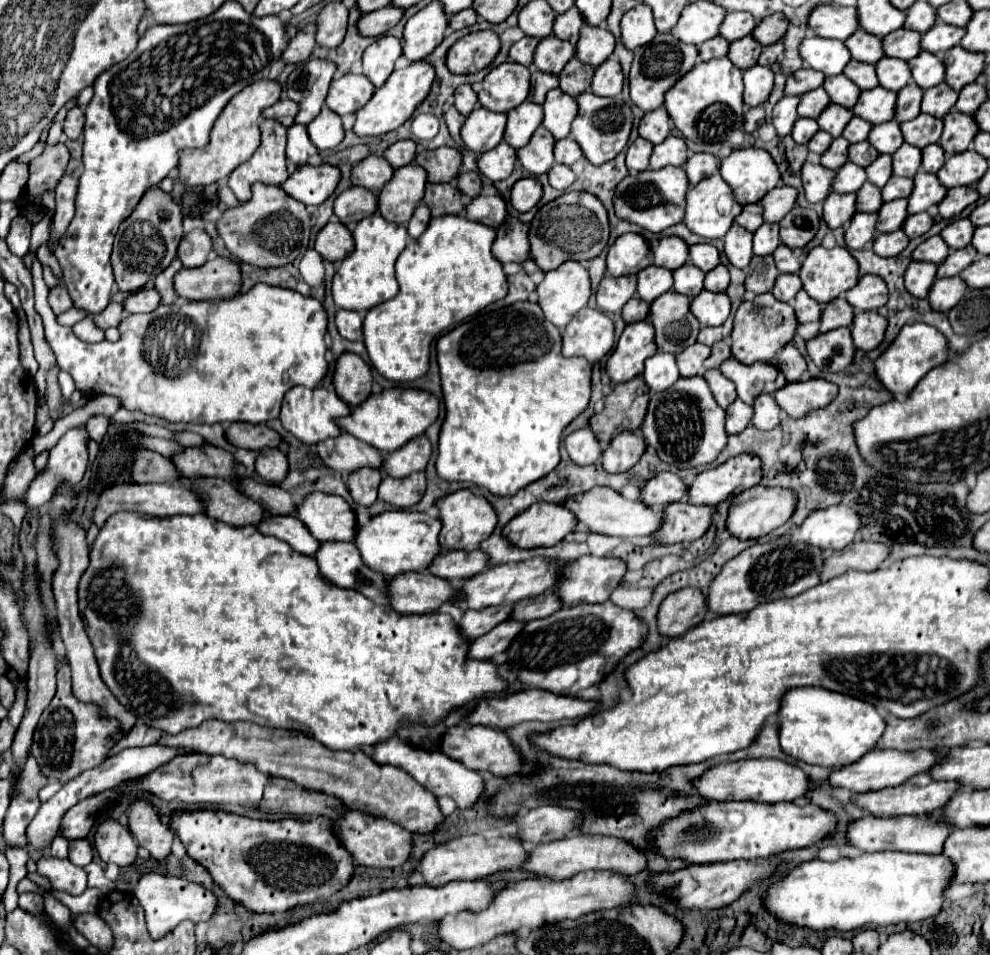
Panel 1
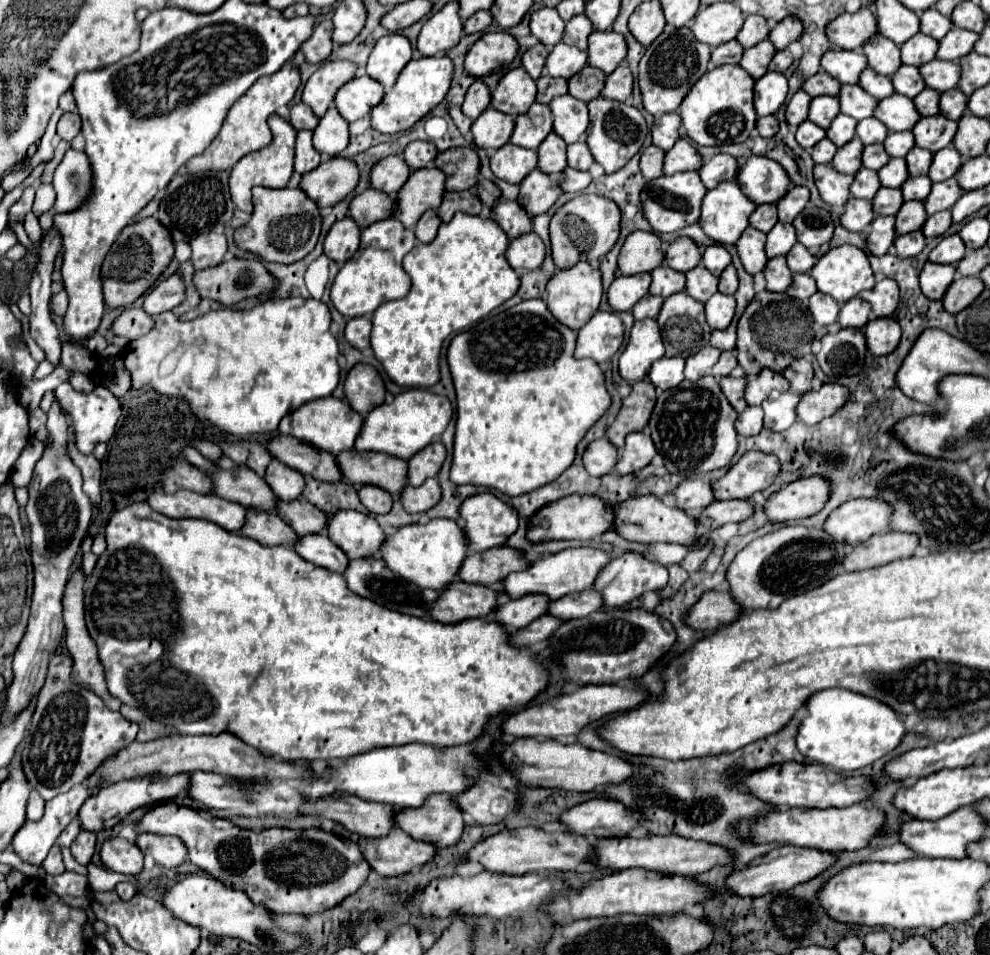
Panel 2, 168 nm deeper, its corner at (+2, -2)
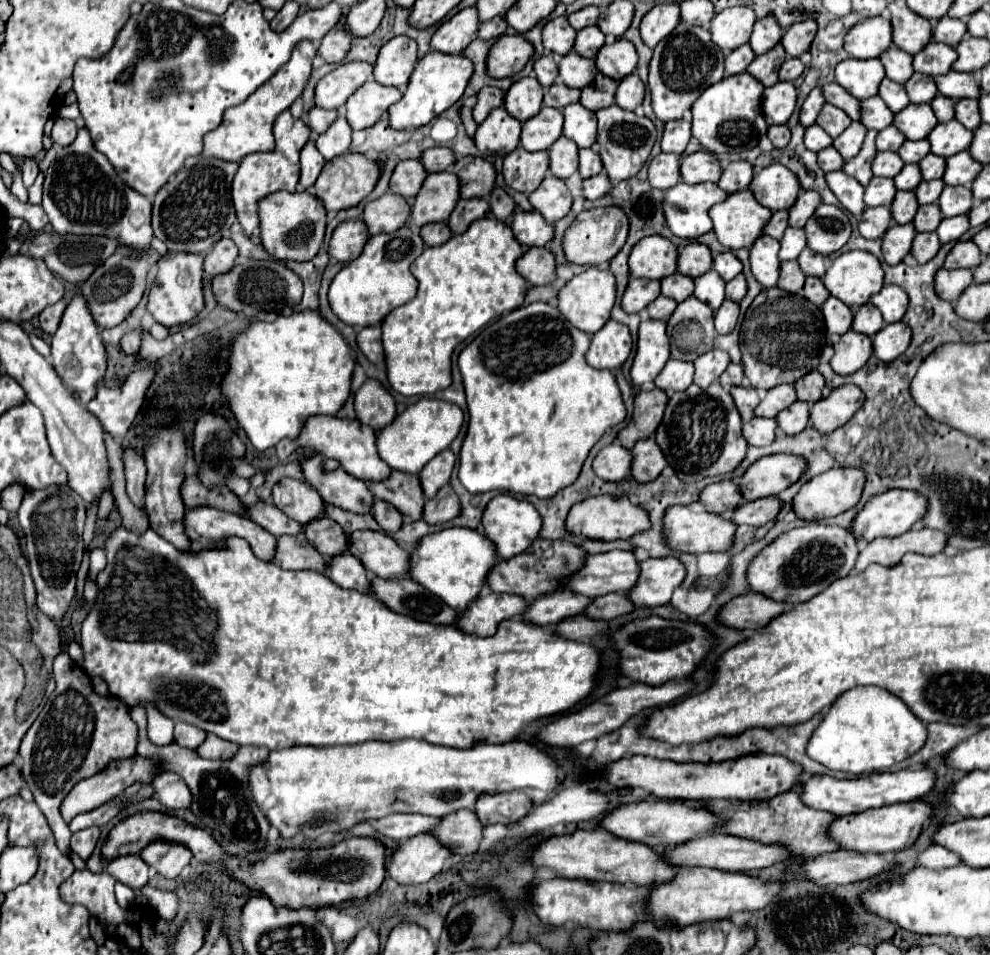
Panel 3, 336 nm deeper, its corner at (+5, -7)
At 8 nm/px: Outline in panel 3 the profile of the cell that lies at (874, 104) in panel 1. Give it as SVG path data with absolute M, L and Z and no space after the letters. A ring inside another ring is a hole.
M927 103L923 105L907 105L893 117L893 125L911 141L925 139L929 129L937 125L937 119L933 117L933 111Z

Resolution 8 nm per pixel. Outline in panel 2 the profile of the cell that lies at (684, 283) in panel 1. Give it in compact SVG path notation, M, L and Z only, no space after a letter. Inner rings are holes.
M696 266L686 272L686 292L700 302L708 302L708 298L718 292L718 276L708 272L704 266Z

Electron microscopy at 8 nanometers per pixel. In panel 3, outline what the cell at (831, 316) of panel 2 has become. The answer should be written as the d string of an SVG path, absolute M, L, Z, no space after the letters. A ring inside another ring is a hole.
M829 297L825 301L825 305L821 305L821 313L823 313L825 327L827 327L829 333L841 335L841 333L849 331L853 315L851 315L851 309L845 303L837 301L835 297Z

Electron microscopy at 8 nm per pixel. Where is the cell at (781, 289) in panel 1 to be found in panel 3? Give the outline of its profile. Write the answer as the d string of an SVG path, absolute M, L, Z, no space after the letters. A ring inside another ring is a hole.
M807 277L805 279L805 287L803 287L803 295L805 295L807 301L811 301L813 305L819 307L829 297L829 291L825 289L825 285L821 285L821 279Z

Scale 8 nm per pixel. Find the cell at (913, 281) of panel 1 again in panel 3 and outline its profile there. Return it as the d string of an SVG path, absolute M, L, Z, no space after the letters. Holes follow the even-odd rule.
M941 269L941 273L935 275L935 293L941 299L953 303L963 293L963 289L971 283L973 283L973 275L969 269L955 269L955 271Z

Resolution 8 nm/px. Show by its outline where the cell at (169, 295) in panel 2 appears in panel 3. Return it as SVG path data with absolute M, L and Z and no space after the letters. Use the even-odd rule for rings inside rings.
M175 253L165 255L157 263L158 273L155 285L149 291L147 297L147 311L153 315L153 319L165 327L173 327L179 323L191 321L201 309L203 309L203 291L201 291L201 279L203 279L203 255L191 255L191 253Z

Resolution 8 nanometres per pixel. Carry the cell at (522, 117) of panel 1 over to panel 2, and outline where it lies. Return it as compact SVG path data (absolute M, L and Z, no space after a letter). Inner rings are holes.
M534 102L532 108L516 118L516 128L510 138L512 144L522 148L538 148L544 138L552 132L552 112L550 106Z

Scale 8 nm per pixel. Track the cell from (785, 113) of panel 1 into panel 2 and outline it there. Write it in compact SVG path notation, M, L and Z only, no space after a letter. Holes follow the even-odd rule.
M800 90L800 92L796 92L796 94L792 96L792 100L790 100L788 108L786 108L786 120L788 120L788 124L790 124L792 130L796 130L796 128L808 118L810 100L812 100L812 98L810 98L804 90Z

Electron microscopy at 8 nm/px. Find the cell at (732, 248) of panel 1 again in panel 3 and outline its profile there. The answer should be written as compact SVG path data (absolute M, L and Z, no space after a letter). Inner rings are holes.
M757 237L757 241L749 249L749 263L753 277L763 287L775 287L779 277L779 257L777 257L779 241L771 237Z

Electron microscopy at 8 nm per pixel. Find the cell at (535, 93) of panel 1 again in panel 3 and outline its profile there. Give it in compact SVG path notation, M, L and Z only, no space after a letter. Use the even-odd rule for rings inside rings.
M561 81L553 83L543 97L543 105L547 107L555 107L555 109L563 109L565 105L577 103L579 101L579 89L571 89L567 85L563 85Z

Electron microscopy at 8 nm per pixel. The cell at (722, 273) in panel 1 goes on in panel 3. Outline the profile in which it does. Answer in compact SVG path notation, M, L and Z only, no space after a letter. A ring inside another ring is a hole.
M739 273L737 277L733 277L731 281L727 281L727 287L725 287L725 297L731 299L731 301L741 301L747 293L747 283L745 283L745 277Z

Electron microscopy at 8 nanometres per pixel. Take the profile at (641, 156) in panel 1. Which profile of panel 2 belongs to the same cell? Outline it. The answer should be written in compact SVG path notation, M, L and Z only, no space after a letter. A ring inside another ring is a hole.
M658 146L646 148L640 158L640 170L646 180L660 178L664 174L664 150Z

